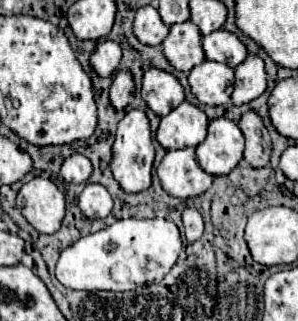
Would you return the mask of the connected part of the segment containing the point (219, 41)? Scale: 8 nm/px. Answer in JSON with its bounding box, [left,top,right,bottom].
[202,28,248,68]

